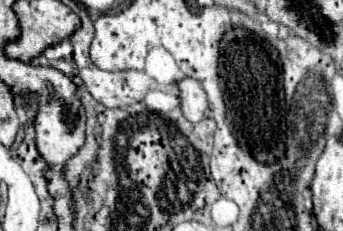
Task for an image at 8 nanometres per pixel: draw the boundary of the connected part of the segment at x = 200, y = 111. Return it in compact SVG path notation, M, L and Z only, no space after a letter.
M181 78L179 80L179 98L181 98L181 108L187 120L199 122L207 116L207 94L201 86L201 82L195 82L193 78Z

